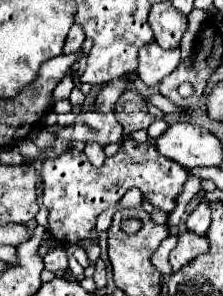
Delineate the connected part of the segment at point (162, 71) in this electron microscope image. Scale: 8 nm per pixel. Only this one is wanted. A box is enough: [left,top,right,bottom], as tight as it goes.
[137,42,179,86]

